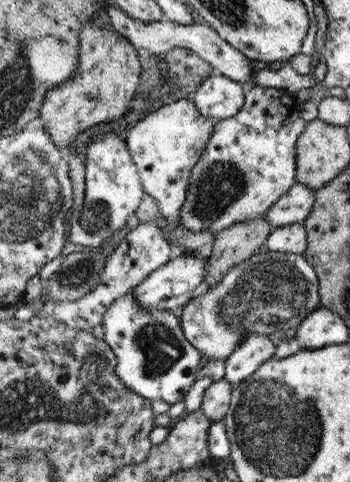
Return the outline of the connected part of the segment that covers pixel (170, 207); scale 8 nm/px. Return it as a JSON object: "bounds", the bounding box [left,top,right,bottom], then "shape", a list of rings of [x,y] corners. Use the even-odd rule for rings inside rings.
{"bounds":[126,98,215,219],"shape":[[[186,98],[161,103],[153,111],[147,111],[145,118],[137,122],[127,132],[126,142],[140,170],[141,179],[144,181],[145,194],[157,201],[160,213],[167,218],[177,219],[180,207],[187,201],[193,166],[196,165],[200,155],[204,154],[204,149],[208,147],[214,129],[215,121],[201,115],[191,98]]]}

